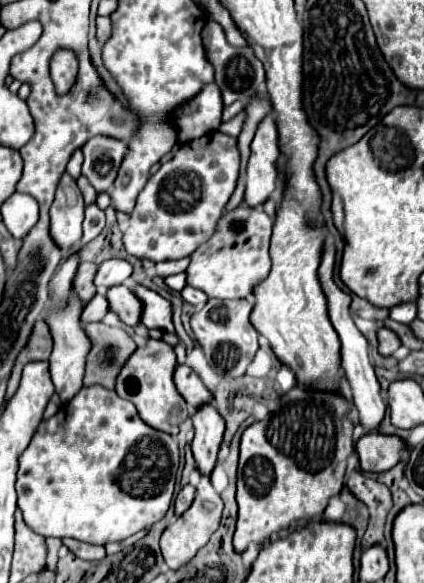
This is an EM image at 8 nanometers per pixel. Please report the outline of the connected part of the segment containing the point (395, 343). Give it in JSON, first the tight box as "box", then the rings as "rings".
{"box":[379,329,399,357],"rings":[[[379,329],[379,353],[383,357],[389,357],[393,355],[397,349],[399,349],[399,337],[391,331],[391,329]]]}

